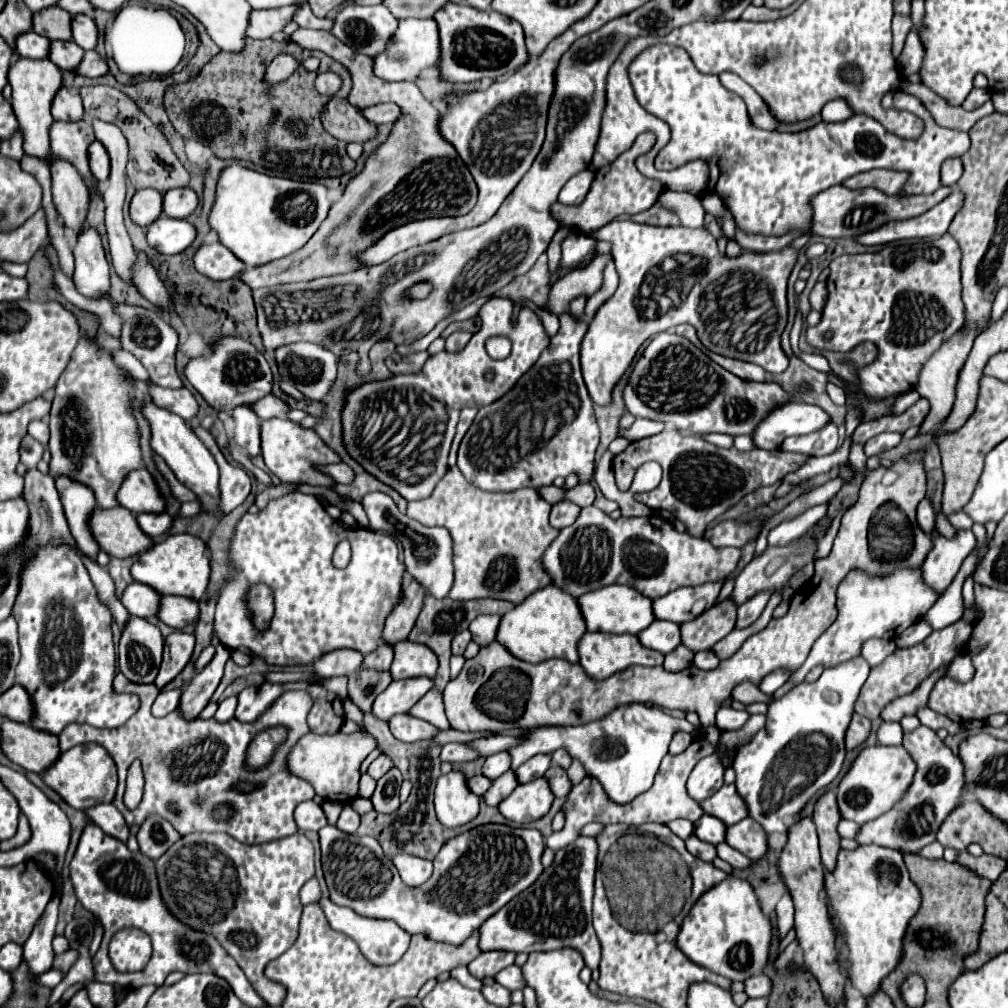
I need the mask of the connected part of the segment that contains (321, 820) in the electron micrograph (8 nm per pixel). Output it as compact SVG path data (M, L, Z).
M306 800L306 802L298 804L294 818L296 818L296 824L300 826L300 830L320 830L328 824L322 806L318 806L314 800Z

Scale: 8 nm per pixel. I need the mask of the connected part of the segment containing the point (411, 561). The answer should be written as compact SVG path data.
M370 492L368 496L364 496L362 506L366 510L366 516L370 520L370 528L372 530L382 530L386 534L394 534L396 540L402 544L404 548L404 564L410 572L410 576L414 580L418 580L424 590L428 594L432 594L434 598L444 598L448 594L448 590L452 588L454 582L454 566L452 566L452 536L448 534L448 530L444 530L442 526L424 526L412 518L408 518L406 514L402 514L398 510L398 506L394 504L394 500L384 494L384 492Z

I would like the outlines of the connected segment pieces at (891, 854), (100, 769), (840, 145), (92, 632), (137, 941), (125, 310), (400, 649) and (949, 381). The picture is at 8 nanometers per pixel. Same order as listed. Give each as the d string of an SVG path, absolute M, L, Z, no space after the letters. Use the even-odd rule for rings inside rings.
M868 844L868 846L858 846L856 850L840 850L838 854L838 864L836 870L826 874L826 894L828 894L828 904L834 916L838 918L840 926L844 926L844 940L850 950L848 960L848 978L852 986L856 986L864 998L872 998L880 990L880 982L900 964L902 958L902 940L908 930L908 922L918 914L920 910L920 890L918 886L910 880L908 870L904 866L902 852Z
M80 744L68 752L60 754L60 760L44 772L44 782L56 790L72 808L76 810L88 810L100 802L110 804L116 796L118 776L116 776L116 764L112 762L110 754L100 744Z
M656 44L648 50L644 50L628 68L630 80L636 92L638 102L654 116L662 118L670 124L672 136L688 136L688 160L706 160L710 166L710 178L706 186L708 192L716 192L724 198L728 204L728 210L732 210L732 216L736 218L738 228L746 234L762 234L762 236L784 236L794 230L800 230L802 234L812 234L812 198L836 184L842 184L854 174L868 172L872 168L890 168L890 170L908 170L910 182L906 184L908 194L932 194L936 188L940 188L940 166L948 158L962 156L970 148L970 138L966 132L960 130L948 130L934 122L932 114L926 110L926 106L912 94L906 94L902 90L888 92L881 101L884 109L898 108L913 113L924 120L926 130L918 140L904 140L888 130L884 126L866 116L866 114L854 114L848 120L842 122L818 122L812 128L800 130L800 132L768 132L760 130L752 124L746 104L738 94L732 94L720 84L718 76L702 74L696 70L694 62L686 54L686 50L678 46L668 44Z
M44 544L28 558L20 572L20 594L16 596L12 616L18 622L22 658L16 670L16 682L22 684L34 702L32 726L50 734L60 734L66 724L80 722L96 728L118 728L140 708L140 698L128 692L116 692L112 686L116 674L116 652L112 644L112 614L98 600L94 584L80 554L66 544Z
M128 928L114 934L110 942L110 960L120 972L138 972L148 964L152 954L150 938L142 930Z
M114 302L116 314L122 318L122 348L132 352L148 370L150 378L154 384L164 386L164 388L182 388L182 380L176 372L174 366L174 354L176 354L176 346L178 346L178 332L170 326L168 318L162 316L160 312L142 308L142 306L132 306L132 304L122 304L122 302Z
M410 640L394 646L394 662L390 668L394 680L400 680L402 676L436 676L436 670L438 658L428 646Z
M968 330L968 332L964 332L964 334L958 332L952 340L944 342L944 344L940 346L940 350L936 350L934 356L932 356L932 358L926 362L926 366L922 368L920 380L918 380L918 384L916 384L916 390L920 392L920 396L924 396L924 398L930 400L930 414L926 416L924 424L920 426L920 434L928 432L940 418L944 418L944 416L952 410L952 404L954 404L954 398L956 398L956 396L954 396L954 386L956 386L956 380L958 380L958 372L960 372L964 360L968 358L970 348L972 348L972 342L974 342L976 336L978 336L978 334L976 334L974 330Z

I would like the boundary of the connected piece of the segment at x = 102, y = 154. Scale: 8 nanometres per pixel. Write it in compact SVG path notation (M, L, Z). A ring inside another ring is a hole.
M92 142L92 146L88 148L88 154L90 154L90 168L92 168L92 174L104 182L110 174L110 158L108 158L108 152L104 150L104 144L102 142Z

